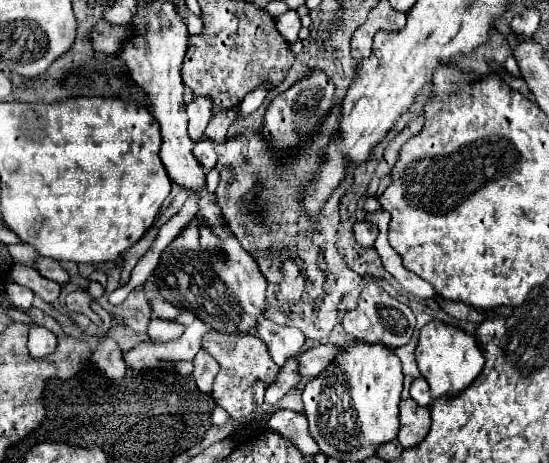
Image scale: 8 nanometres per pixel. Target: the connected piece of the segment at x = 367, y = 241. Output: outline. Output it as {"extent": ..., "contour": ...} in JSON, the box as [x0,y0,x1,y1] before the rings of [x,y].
{"extent":[353,222,379,248],"contour":[[[355,222],[353,226],[353,236],[355,236],[355,242],[363,248],[373,248],[373,242],[377,240],[377,234],[379,234],[379,228],[373,226],[373,224],[367,224],[367,222]]]}

